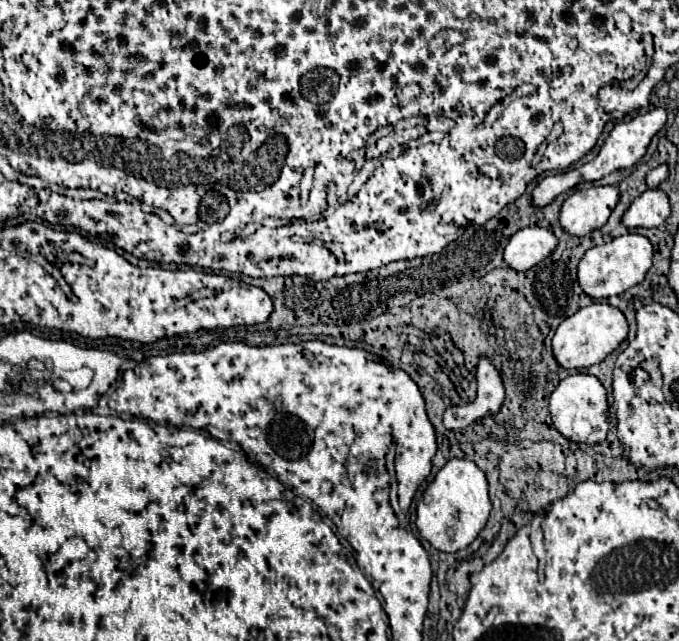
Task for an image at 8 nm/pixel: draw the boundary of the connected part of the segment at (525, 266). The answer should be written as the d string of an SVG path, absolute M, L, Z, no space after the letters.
M526 227L508 239L508 245L504 247L504 261L516 271L528 271L546 259L556 249L556 245L558 241L550 229Z

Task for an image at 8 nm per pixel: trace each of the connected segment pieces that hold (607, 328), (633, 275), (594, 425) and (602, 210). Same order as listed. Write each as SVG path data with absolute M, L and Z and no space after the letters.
M594 301L588 307L582 307L568 319L564 319L552 339L552 353L560 367L564 369L588 369L604 361L628 335L628 321L624 313L604 301Z
M626 233L622 237L612 239L610 243L592 247L584 253L584 257L578 263L578 283L590 299L604 299L612 295L622 295L626 289L638 285L646 277L650 267L652 243L638 233Z
M576 373L576 375L568 375L566 379L562 379L550 395L548 411L550 411L554 427L568 441L574 441L574 443L588 443L588 445L602 443L610 429L606 391L596 377L586 375L586 373Z
M590 187L568 195L560 207L560 227L576 237L584 237L606 225L620 193L616 187Z

